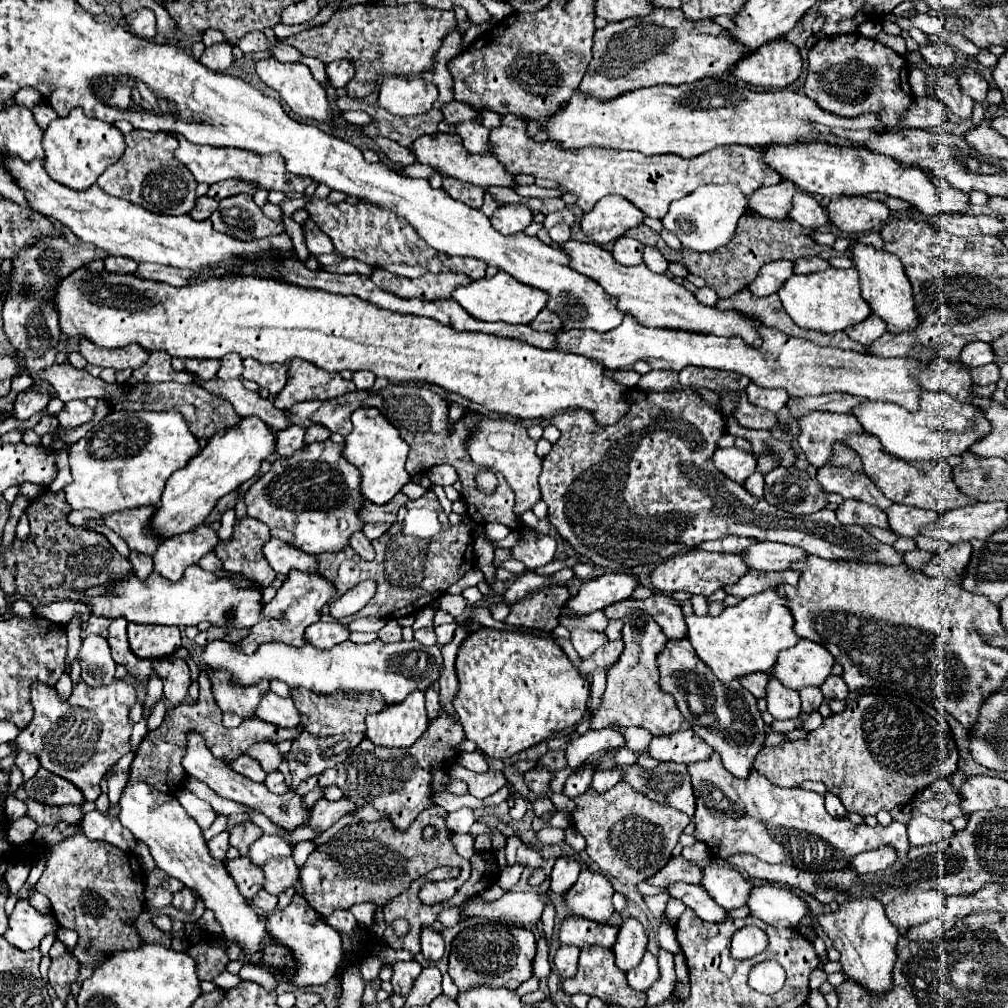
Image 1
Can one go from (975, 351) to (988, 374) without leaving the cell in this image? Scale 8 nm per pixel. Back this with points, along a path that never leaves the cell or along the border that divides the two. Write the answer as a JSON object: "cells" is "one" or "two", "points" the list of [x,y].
{"cells":"two","points":[[968,368],[980,367],[983,365],[987,365],[987,363],[994,362]]}

